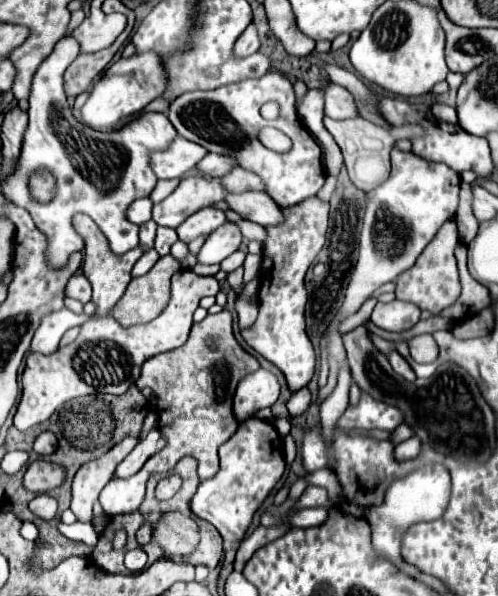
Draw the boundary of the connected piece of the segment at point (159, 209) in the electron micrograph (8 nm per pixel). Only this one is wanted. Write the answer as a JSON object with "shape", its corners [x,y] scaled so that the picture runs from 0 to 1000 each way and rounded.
{"shape":[[[378,295],[361,302],[357,315],[333,336],[309,342],[305,369],[317,379],[357,383],[378,362],[418,342],[450,336],[450,329],[454,319],[446,315],[446,309],[438,309],[438,299],[426,299],[418,305],[406,295]]]}

